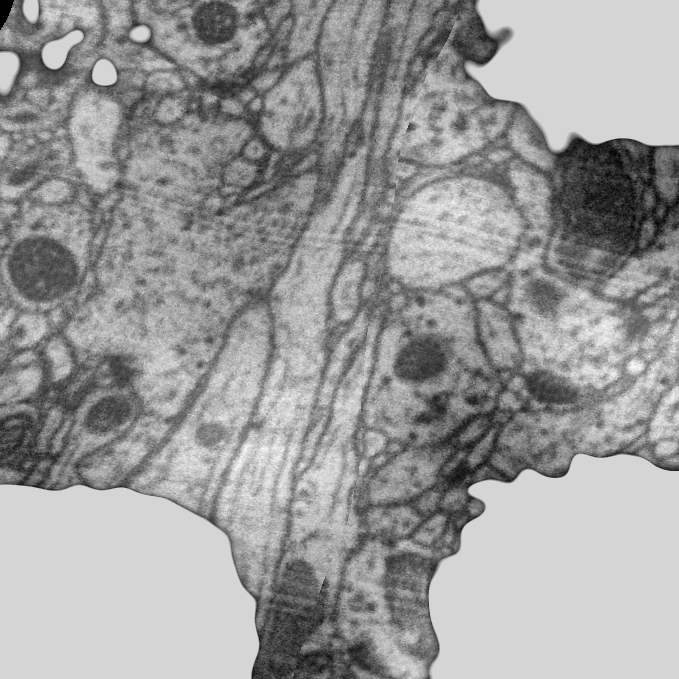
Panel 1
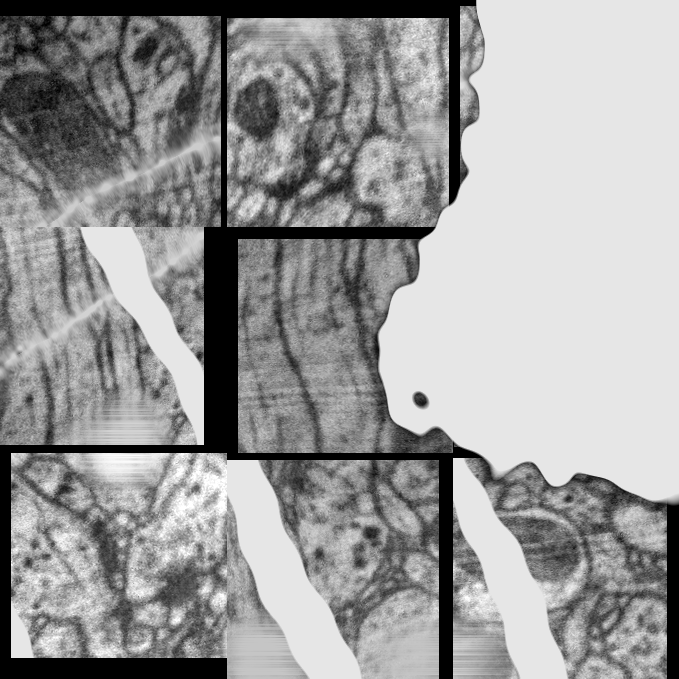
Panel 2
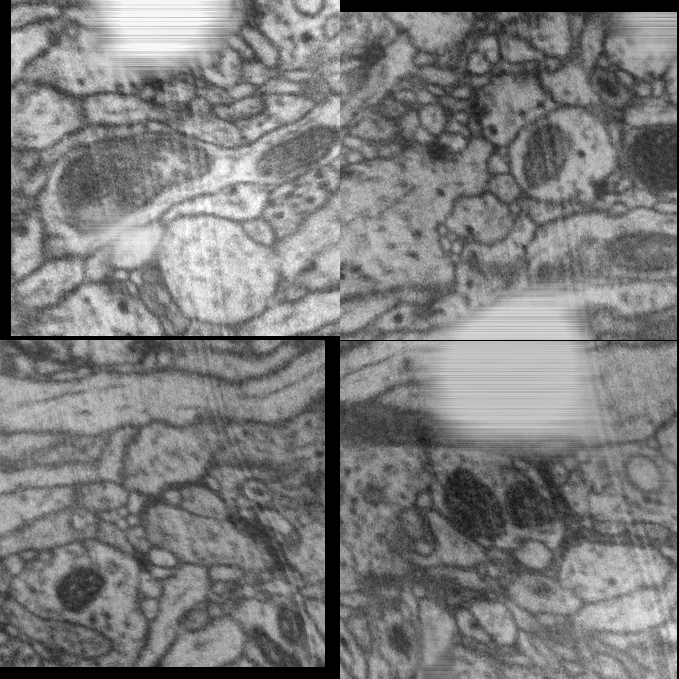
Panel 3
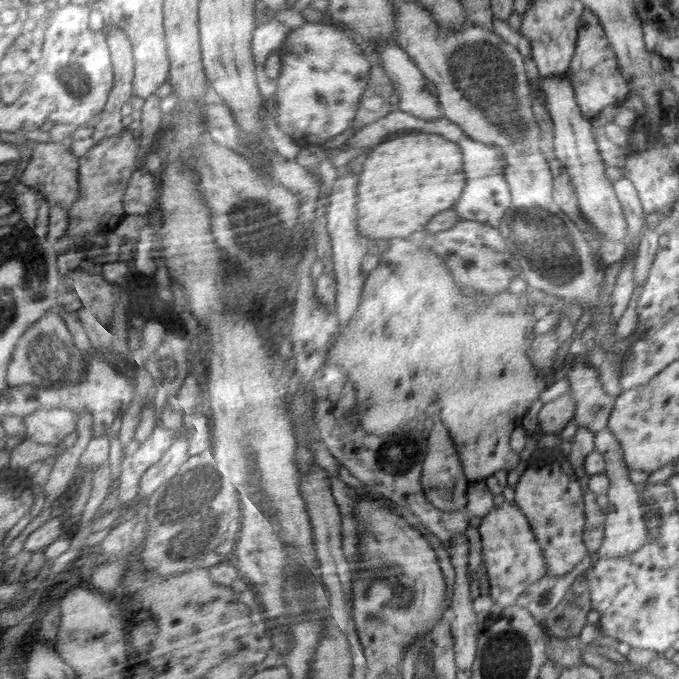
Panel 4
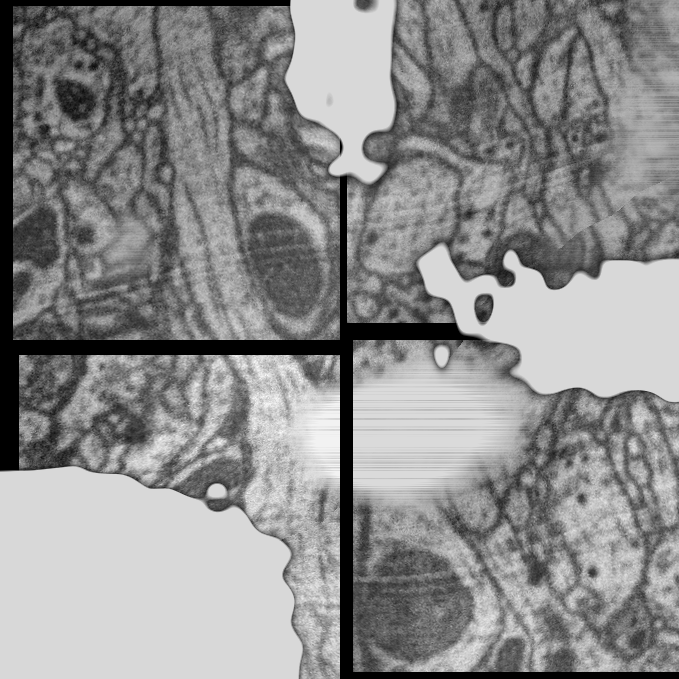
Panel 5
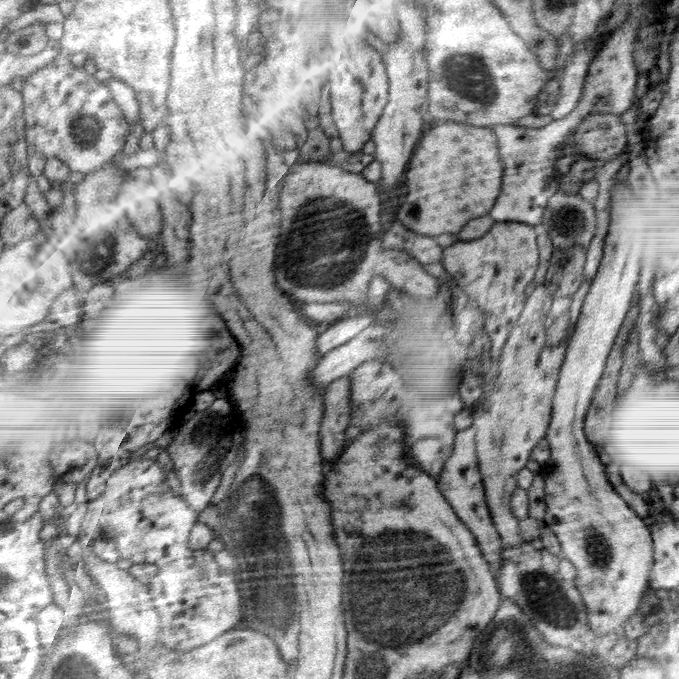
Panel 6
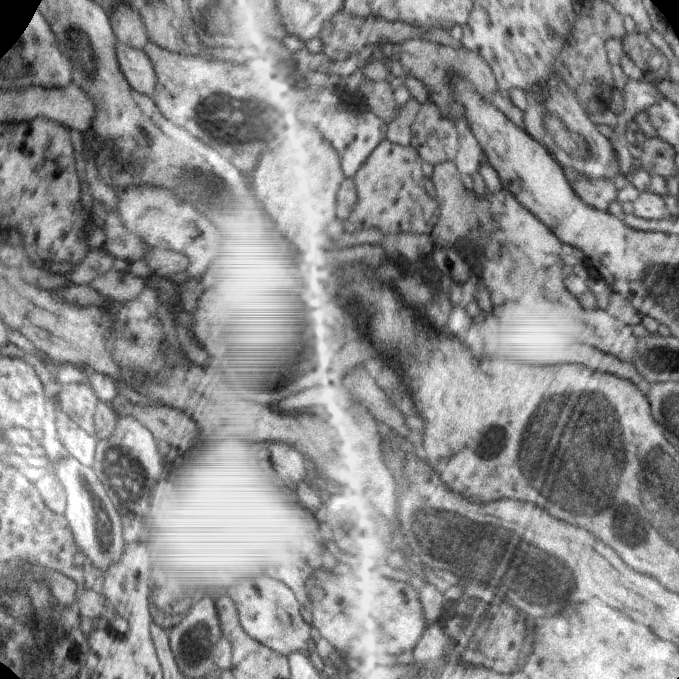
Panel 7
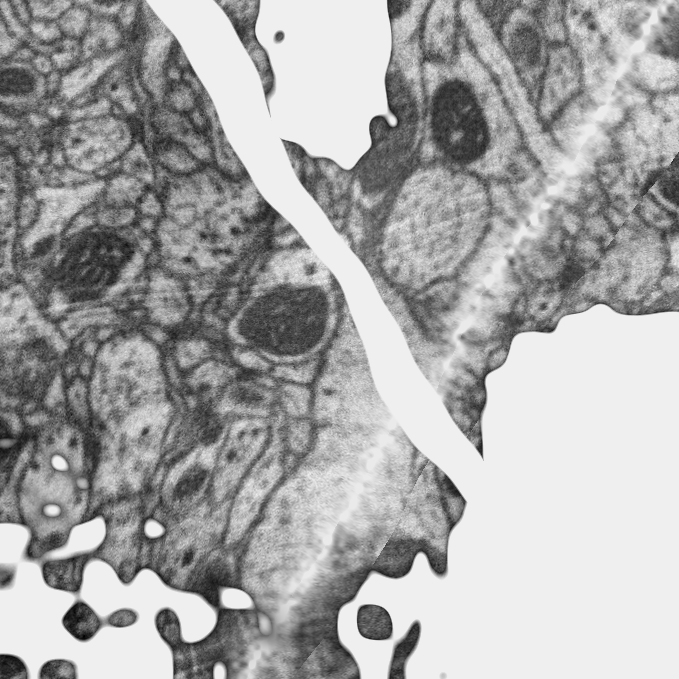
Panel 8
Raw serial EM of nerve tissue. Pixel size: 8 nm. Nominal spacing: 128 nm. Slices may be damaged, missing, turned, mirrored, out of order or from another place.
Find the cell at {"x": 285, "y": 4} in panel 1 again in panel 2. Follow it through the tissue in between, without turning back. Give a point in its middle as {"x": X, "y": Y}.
{"x": 297, "y": 51}

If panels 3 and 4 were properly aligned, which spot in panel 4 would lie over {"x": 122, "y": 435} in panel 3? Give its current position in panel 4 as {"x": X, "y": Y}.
{"x": 210, "y": 116}

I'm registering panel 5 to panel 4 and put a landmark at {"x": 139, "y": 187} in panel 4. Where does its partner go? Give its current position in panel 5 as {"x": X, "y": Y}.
{"x": 158, "y": 205}

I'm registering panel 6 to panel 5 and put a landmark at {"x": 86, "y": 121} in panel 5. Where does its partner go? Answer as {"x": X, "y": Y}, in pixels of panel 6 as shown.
{"x": 85, "y": 148}

